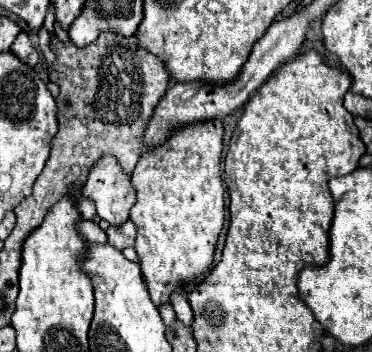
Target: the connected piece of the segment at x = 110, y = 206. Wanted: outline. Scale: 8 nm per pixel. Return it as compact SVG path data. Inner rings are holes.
M104 154L90 170L82 188L84 196L96 204L96 212L112 226L120 226L128 220L128 212L136 202L136 190L130 176L112 154Z

